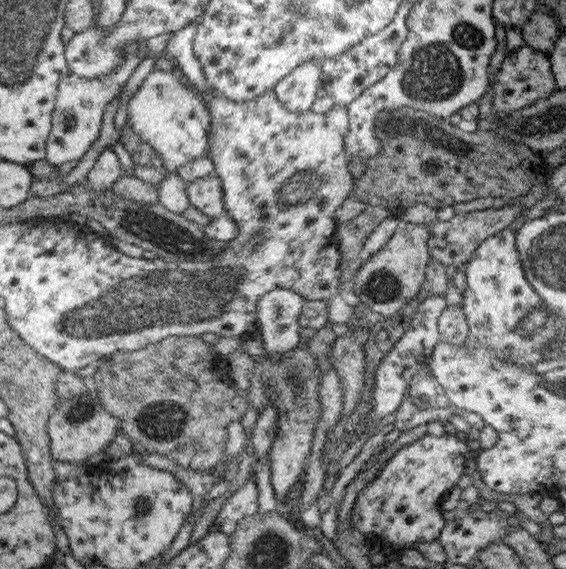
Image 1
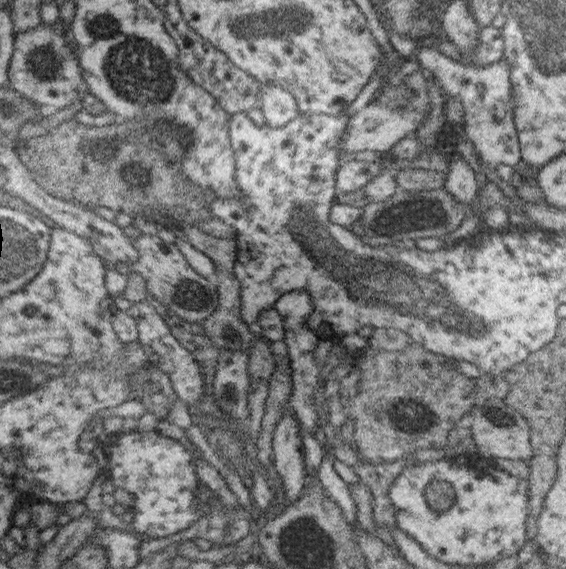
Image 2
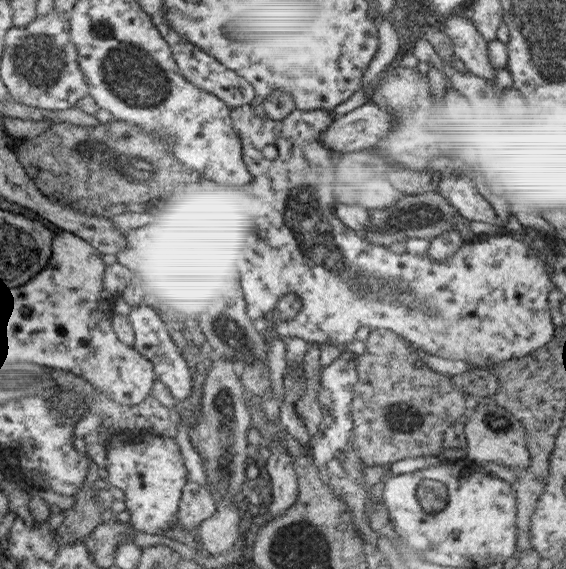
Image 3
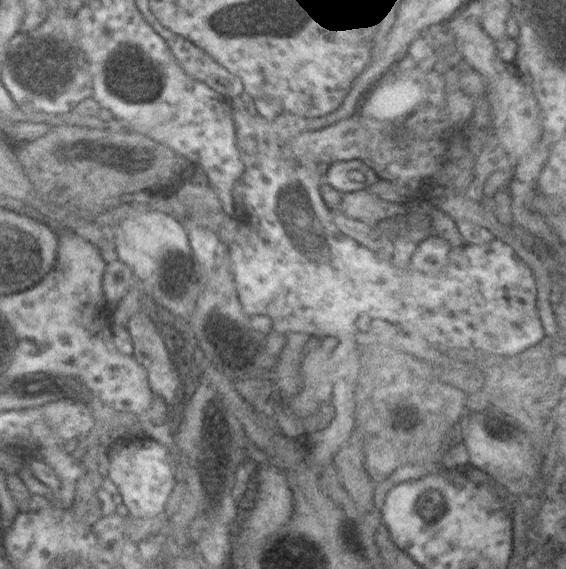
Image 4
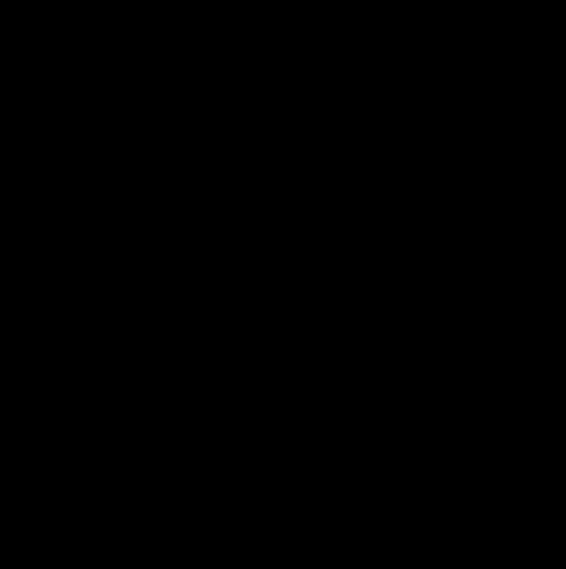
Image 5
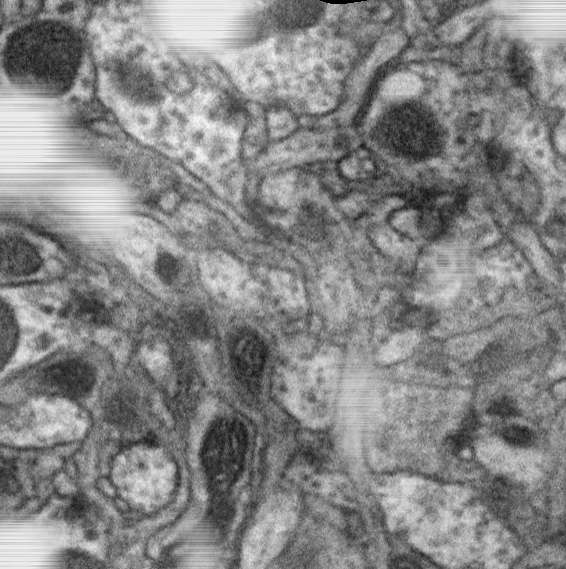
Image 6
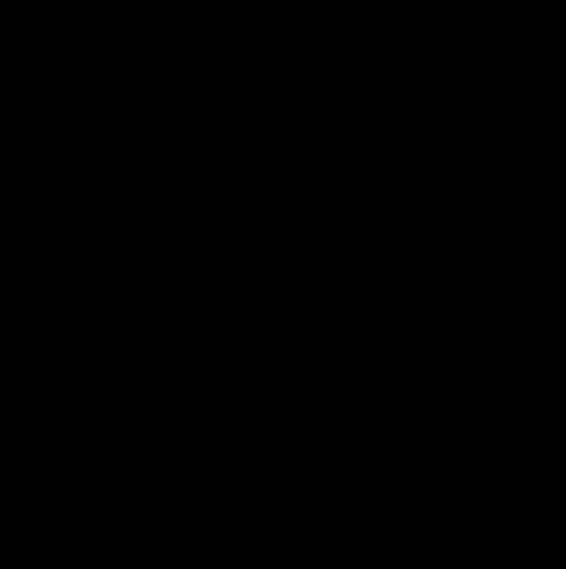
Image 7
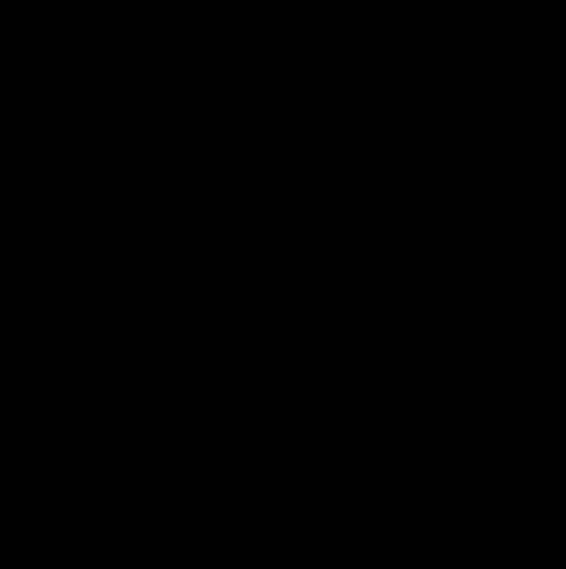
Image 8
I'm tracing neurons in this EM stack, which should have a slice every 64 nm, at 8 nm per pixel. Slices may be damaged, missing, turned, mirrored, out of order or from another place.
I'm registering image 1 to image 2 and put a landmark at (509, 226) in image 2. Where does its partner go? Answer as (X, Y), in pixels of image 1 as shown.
(58, 221)

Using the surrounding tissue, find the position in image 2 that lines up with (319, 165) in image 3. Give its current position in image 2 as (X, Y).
(319, 174)

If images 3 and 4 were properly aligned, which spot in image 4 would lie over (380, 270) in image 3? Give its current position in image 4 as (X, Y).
(373, 270)

